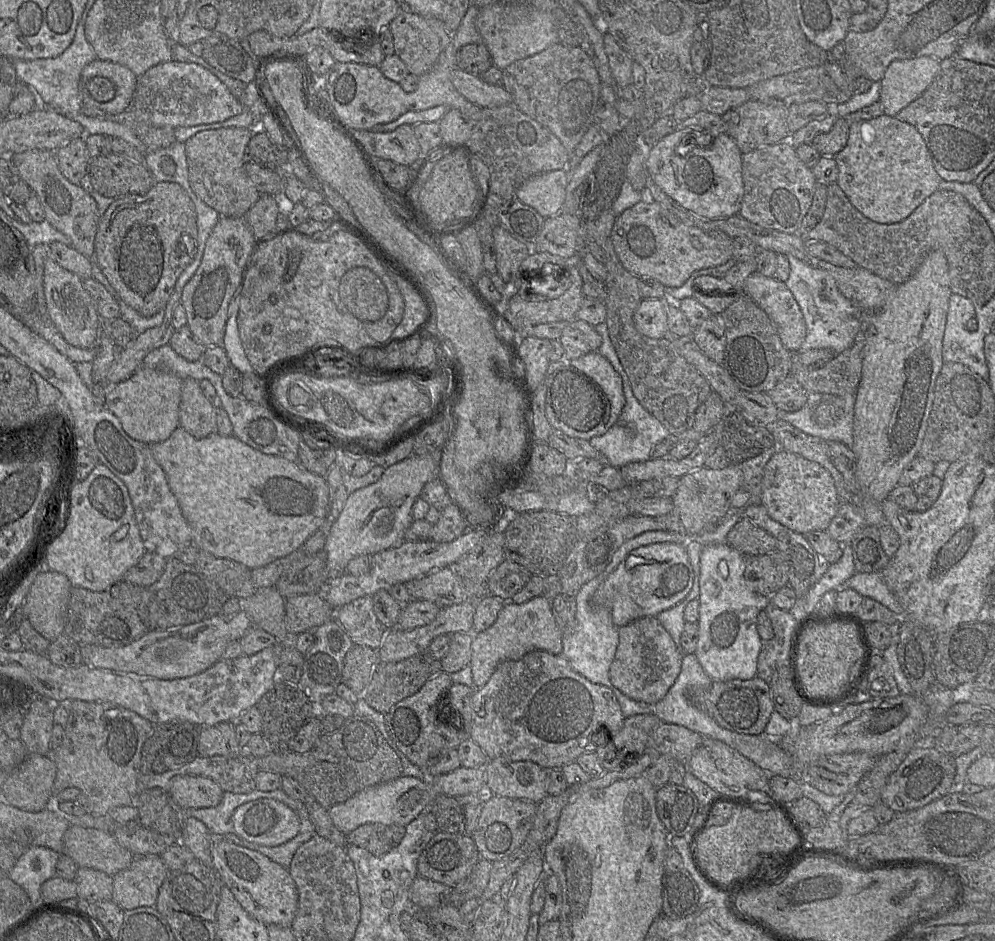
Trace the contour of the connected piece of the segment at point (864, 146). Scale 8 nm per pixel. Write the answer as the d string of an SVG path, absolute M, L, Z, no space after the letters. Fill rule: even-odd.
M886 114L851 122L846 146L834 159L838 168L837 185L859 212L880 224L892 224L907 218L927 197L939 189L943 180L936 172L926 143L916 127Z

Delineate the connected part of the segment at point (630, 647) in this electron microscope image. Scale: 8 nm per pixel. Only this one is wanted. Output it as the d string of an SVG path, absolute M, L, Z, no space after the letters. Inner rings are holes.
M643 617L634 620L618 629L618 646L614 659L609 669L609 679L613 686L621 693L635 701L644 703L656 703L664 698L681 669L682 650L678 650L675 644L661 626L656 617Z

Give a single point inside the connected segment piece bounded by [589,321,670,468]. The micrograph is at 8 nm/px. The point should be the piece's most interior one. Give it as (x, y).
(630, 439)

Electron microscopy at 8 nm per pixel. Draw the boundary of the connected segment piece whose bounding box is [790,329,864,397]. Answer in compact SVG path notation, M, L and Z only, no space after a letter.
M864 329L863 337L861 337L861 335L858 333L849 348L835 356L825 366L819 369L811 370L806 368L800 361L800 355L798 353L791 353L790 375L801 384L806 392L830 394L838 397L843 397L846 394L853 394L856 392L860 383L862 373L863 348Z

